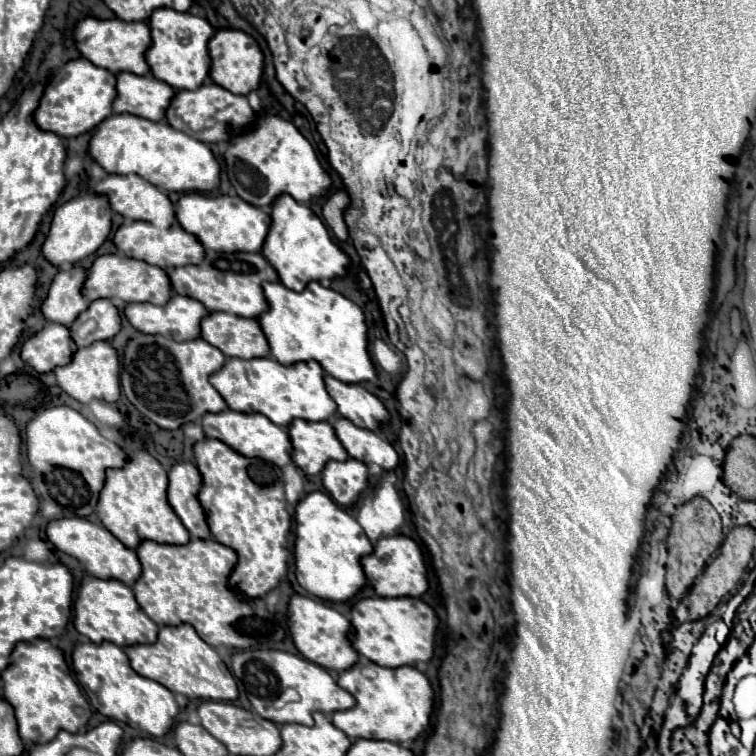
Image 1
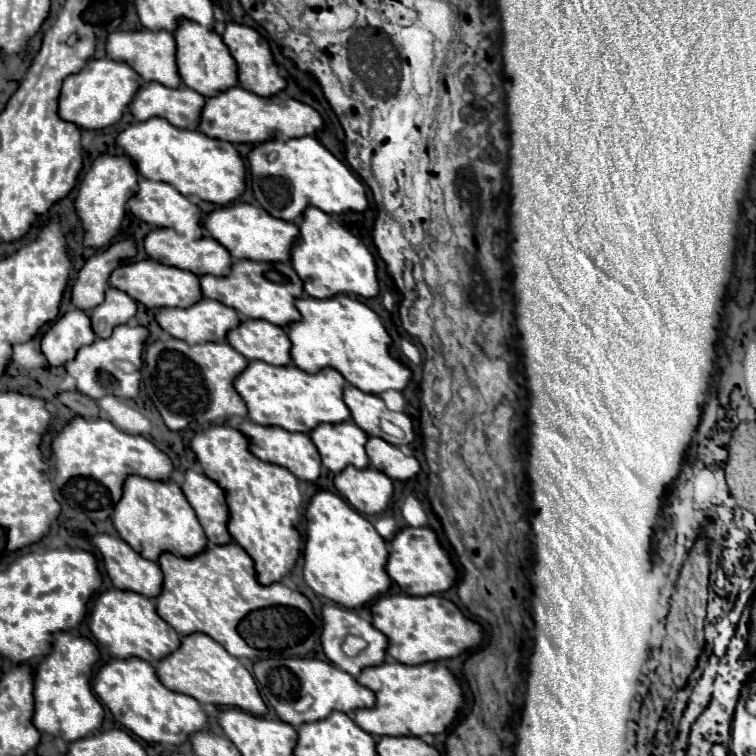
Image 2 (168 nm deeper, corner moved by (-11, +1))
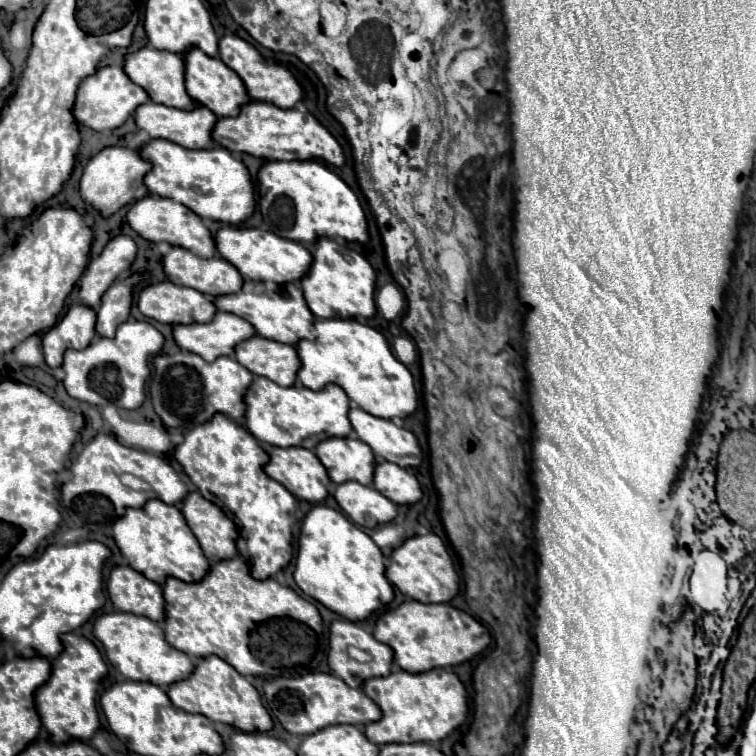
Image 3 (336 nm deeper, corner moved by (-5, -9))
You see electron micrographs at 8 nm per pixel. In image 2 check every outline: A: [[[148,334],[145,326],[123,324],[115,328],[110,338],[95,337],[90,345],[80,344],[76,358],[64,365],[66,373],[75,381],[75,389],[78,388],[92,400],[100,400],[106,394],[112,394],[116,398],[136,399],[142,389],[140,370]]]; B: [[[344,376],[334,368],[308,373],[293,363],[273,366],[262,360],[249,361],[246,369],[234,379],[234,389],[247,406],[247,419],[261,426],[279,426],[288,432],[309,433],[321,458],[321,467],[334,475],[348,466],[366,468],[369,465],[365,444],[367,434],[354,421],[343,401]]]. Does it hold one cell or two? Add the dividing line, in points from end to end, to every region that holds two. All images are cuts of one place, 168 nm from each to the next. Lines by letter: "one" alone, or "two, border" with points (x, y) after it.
A: one
B: two, border (350, 419), (348, 418), (338, 423), (318, 423), (309, 433)

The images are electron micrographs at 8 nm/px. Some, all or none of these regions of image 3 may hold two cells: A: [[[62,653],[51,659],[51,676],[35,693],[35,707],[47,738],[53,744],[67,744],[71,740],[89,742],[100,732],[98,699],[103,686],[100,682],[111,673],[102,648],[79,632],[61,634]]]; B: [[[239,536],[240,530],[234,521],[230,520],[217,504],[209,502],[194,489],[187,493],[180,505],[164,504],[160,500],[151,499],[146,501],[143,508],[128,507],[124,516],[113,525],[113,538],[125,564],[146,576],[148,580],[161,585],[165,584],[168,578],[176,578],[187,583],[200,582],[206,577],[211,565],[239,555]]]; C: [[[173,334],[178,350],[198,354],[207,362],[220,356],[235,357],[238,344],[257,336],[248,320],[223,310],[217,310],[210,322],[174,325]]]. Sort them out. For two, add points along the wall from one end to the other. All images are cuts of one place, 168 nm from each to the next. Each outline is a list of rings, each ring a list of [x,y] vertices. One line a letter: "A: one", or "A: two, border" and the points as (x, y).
A: one
B: two, border (180, 505), (179, 508), (189, 530), (197, 539), (203, 555), (211, 564)
C: one

